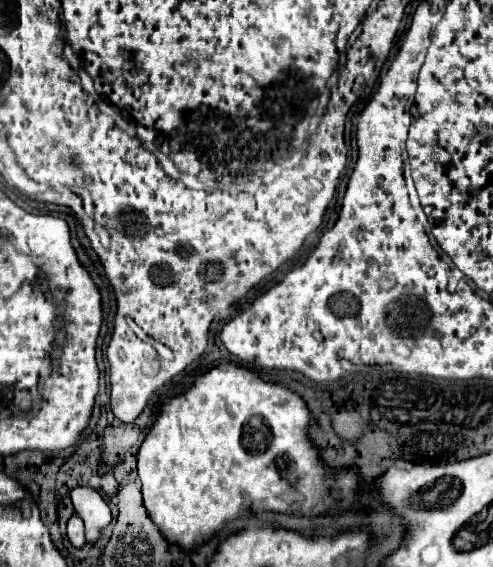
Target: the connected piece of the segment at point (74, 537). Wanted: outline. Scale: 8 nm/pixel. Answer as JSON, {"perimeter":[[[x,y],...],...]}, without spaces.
{"perimeter":[[[74,514],[68,520],[68,540],[70,540],[70,544],[74,548],[82,548],[86,544],[86,540],[84,540],[84,524],[82,524],[78,514]]]}

